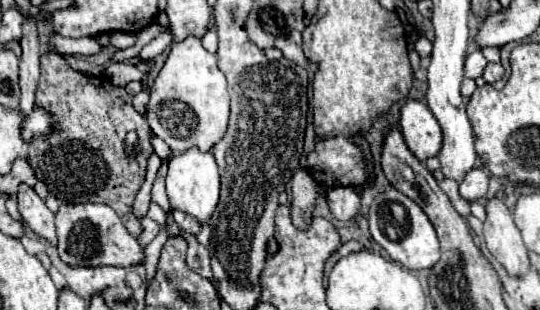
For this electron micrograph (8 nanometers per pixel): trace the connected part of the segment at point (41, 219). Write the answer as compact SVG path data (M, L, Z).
M22 183L18 187L16 197L18 197L18 211L22 219L28 223L28 227L42 239L48 239L52 245L56 245L54 213L46 207L46 203L38 197L38 193L26 183Z

